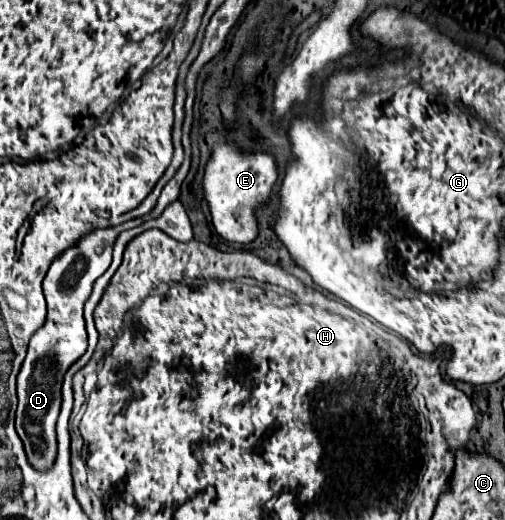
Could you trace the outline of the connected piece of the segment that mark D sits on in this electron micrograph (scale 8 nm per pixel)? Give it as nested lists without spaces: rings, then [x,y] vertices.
[[[128,224],[92,232],[76,248],[62,252],[50,266],[44,278],[44,296],[48,302],[46,324],[32,336],[26,360],[18,374],[18,410],[16,410],[16,432],[24,442],[28,462],[34,470],[48,470],[56,460],[56,420],[62,404],[62,378],[66,370],[86,352],[88,336],[84,326],[82,308],[92,292],[92,284],[100,278],[110,262],[112,248],[120,232],[128,230]]]

